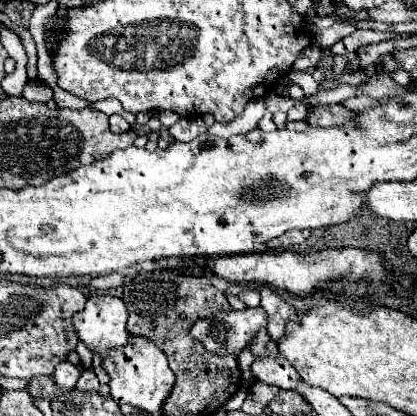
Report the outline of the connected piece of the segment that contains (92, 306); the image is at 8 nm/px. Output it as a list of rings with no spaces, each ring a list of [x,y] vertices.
[[[90,297],[84,311],[74,315],[74,331],[78,339],[98,357],[106,357],[110,349],[128,341],[126,305],[118,297]]]

